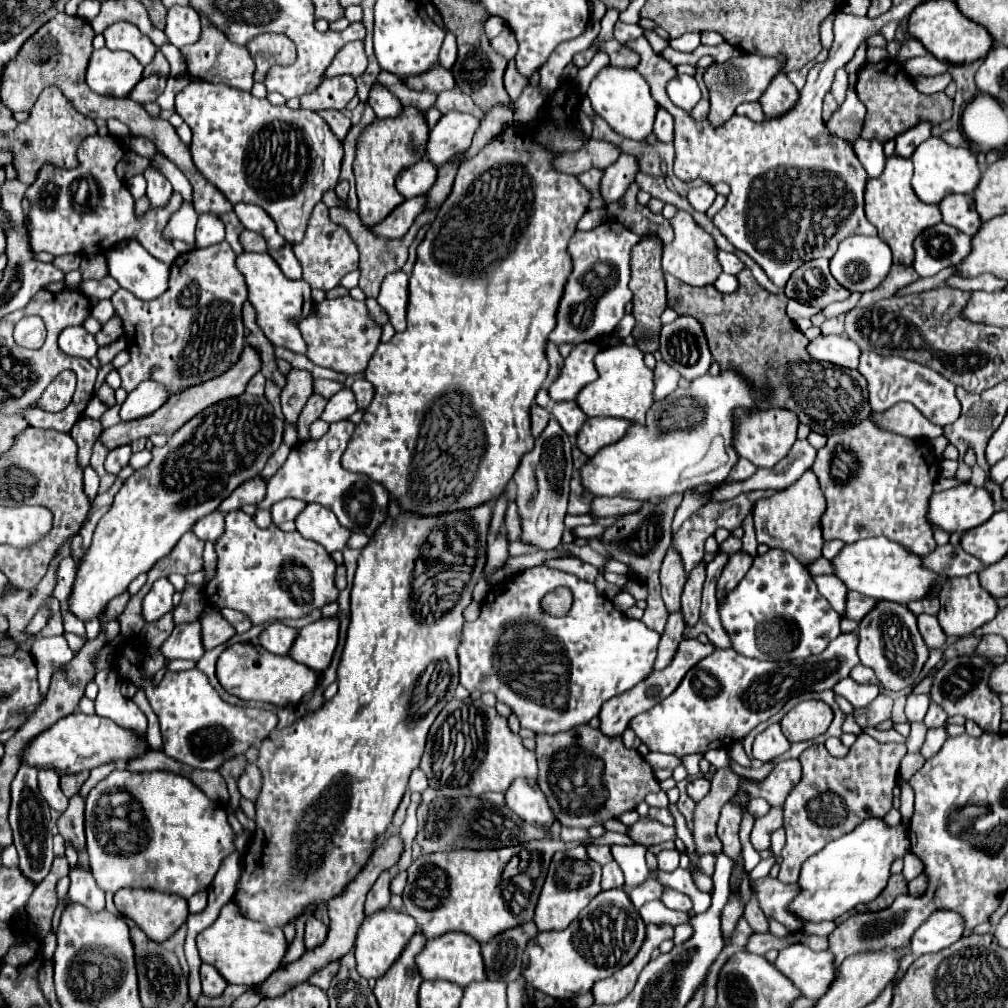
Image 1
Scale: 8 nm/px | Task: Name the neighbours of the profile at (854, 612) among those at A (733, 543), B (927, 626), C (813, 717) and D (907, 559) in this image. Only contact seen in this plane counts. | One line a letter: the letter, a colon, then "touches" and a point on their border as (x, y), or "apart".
A: apart
B: apart
C: apart
D: touches (863, 594)

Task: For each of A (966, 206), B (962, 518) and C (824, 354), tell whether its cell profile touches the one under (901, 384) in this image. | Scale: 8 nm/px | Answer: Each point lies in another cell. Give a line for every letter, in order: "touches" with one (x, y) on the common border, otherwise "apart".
A: apart
B: apart
C: touches (858, 359)

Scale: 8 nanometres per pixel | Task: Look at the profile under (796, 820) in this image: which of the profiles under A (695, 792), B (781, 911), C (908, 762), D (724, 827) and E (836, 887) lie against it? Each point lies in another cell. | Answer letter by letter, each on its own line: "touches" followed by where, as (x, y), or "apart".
A: apart
B: touches (786, 883)
C: touches (899, 764)
D: apart
E: touches (832, 841)

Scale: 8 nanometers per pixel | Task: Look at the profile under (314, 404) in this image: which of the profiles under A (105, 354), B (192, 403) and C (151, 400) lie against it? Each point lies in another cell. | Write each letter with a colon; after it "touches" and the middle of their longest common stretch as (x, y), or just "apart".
A: apart
B: apart
C: apart

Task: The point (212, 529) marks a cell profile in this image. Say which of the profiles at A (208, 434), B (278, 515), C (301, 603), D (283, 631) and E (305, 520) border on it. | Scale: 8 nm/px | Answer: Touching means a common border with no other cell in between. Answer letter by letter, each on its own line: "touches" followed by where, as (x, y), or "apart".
A: touches (201, 518)
B: apart
C: touches (224, 529)
D: apart
E: apart

